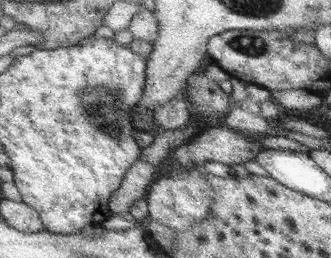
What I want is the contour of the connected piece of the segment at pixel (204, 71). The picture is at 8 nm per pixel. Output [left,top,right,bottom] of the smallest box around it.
[182,61,232,126]

